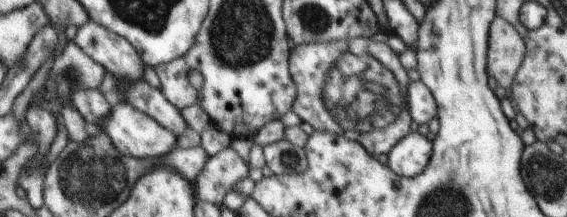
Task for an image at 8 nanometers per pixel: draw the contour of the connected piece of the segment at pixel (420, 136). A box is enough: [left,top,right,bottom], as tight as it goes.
[388,130,434,178]

